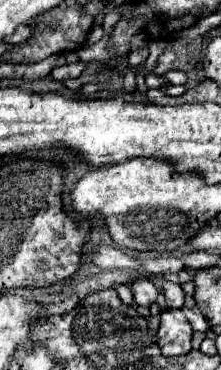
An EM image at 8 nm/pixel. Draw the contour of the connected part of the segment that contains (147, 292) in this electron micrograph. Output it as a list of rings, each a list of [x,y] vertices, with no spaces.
[[[137,279],[131,285],[131,291],[133,291],[137,305],[141,305],[141,307],[151,307],[157,301],[157,295],[159,295],[155,283],[151,283],[149,279]]]

